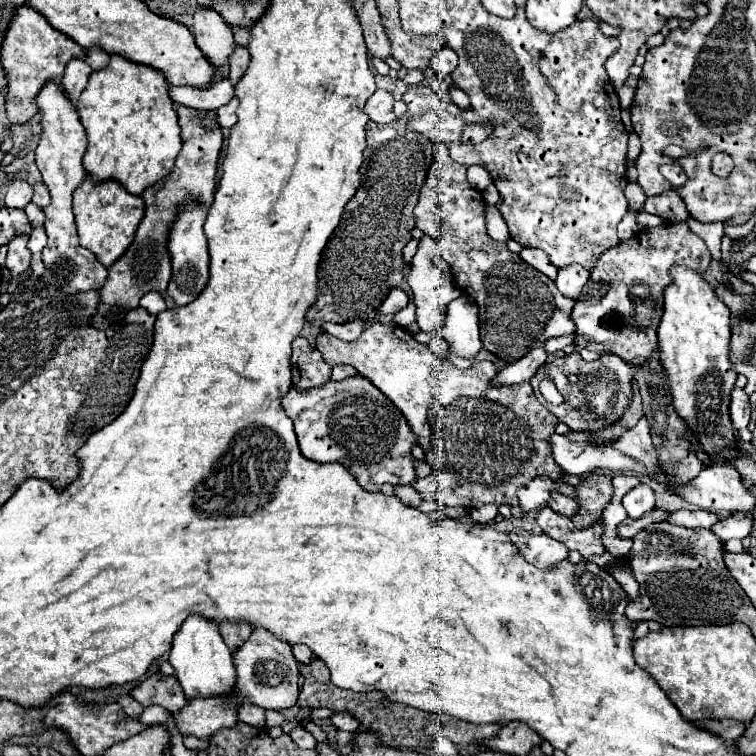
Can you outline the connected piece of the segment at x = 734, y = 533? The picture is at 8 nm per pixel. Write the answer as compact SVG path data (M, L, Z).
M734 513L726 519L720 519L716 525L712 525L712 531L722 539L744 539L748 537L752 527L752 515L750 513Z

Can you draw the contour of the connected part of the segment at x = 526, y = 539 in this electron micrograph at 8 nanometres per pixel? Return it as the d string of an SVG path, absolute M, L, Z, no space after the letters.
M512 529L508 531L508 537L518 547L518 551L534 565L540 565L540 569L548 569L568 557L566 545L548 537L542 531Z

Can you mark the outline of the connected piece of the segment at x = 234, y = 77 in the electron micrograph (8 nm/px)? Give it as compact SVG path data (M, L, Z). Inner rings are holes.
M236 45L234 51L232 51L232 55L228 57L228 65L230 65L230 75L228 75L228 77L230 77L230 81L232 81L234 85L236 85L236 81L242 77L244 69L248 67L248 61L250 61L248 49Z

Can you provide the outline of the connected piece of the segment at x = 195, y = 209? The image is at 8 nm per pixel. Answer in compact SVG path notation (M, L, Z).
M186 203L180 211L180 217L170 229L170 241L168 241L168 251L172 257L172 279L168 285L168 295L176 301L176 305L188 305L192 303L208 285L210 271L208 271L208 245L206 245L206 235L202 231L202 225L206 221L206 209L198 203Z

